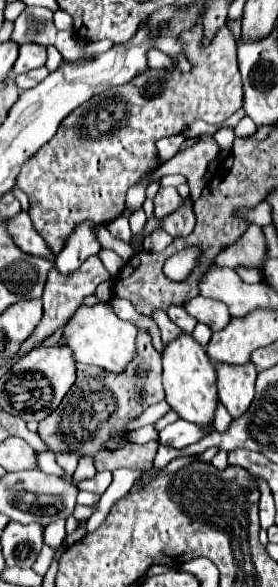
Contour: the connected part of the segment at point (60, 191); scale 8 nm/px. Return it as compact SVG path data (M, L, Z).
M201 25L181 35L183 49L193 65L189 73L179 73L176 61L172 59L172 72L149 69L149 73L141 73L141 77L135 77L129 85L113 87L105 93L99 93L97 97L81 105L81 109L69 113L69 117L61 121L59 131L53 135L53 139L23 163L21 173L17 175L17 187L29 197L29 217L33 221L33 227L55 253L65 247L67 237L79 223L109 223L123 213L125 191L143 173L157 167L157 151L153 151L153 143L157 139L179 135L193 119L221 125L227 117L241 109L241 73L237 73L237 47L233 33L227 27L219 29L213 43L205 49L201 47L201 37Z

